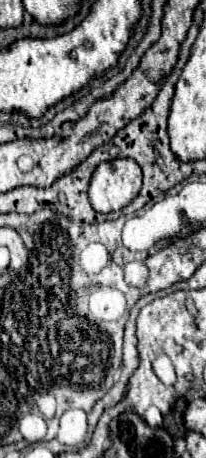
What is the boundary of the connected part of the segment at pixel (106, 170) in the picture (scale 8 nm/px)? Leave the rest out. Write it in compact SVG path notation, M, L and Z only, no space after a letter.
M135 160L103 162L91 176L89 202L95 212L109 214L125 208L141 190L141 168Z

